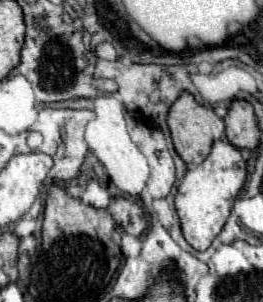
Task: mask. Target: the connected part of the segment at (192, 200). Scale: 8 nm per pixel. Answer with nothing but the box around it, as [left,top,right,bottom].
[175,140,247,250]

